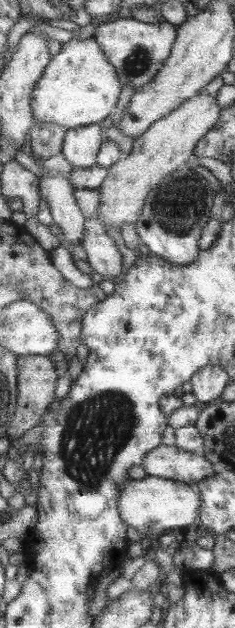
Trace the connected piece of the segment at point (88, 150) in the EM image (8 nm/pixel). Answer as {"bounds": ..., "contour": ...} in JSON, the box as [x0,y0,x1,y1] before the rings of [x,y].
{"bounds":[62,123,105,168],"contour":[[[97,123],[71,129],[67,131],[62,154],[73,168],[91,168],[98,163],[98,154],[105,140],[104,129]]]}

